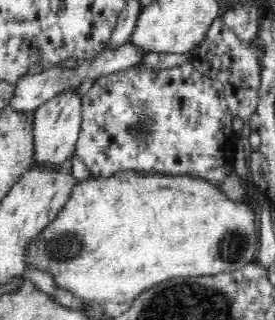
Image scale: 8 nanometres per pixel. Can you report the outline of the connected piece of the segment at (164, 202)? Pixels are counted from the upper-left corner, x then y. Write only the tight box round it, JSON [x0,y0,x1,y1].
[24,171,259,303]

